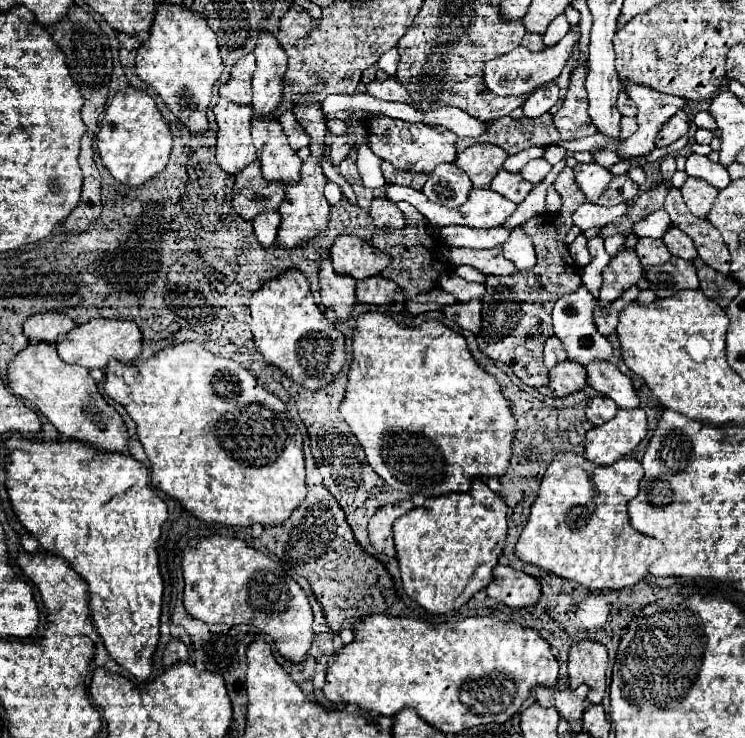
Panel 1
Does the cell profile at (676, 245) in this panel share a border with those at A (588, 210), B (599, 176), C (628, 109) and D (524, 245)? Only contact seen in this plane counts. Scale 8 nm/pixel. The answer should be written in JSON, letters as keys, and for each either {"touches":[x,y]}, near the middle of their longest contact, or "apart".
{"A":"apart","B":"apart","C":"apart","D":"apart"}

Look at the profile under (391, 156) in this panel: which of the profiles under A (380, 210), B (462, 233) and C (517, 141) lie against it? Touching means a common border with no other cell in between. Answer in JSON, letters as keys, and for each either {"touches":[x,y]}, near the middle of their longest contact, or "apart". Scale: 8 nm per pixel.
{"A":"apart","B":"apart","C":{"touches":[454,145]}}

